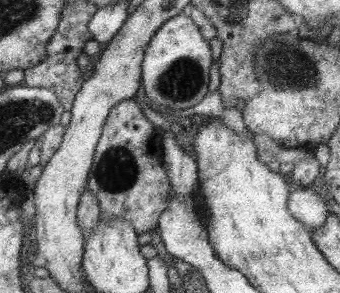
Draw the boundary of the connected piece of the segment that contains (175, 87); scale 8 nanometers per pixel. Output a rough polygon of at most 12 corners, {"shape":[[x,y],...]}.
{"shape":[[187,16],[153,34],[143,94],[171,110],[196,106],[211,52]]}

